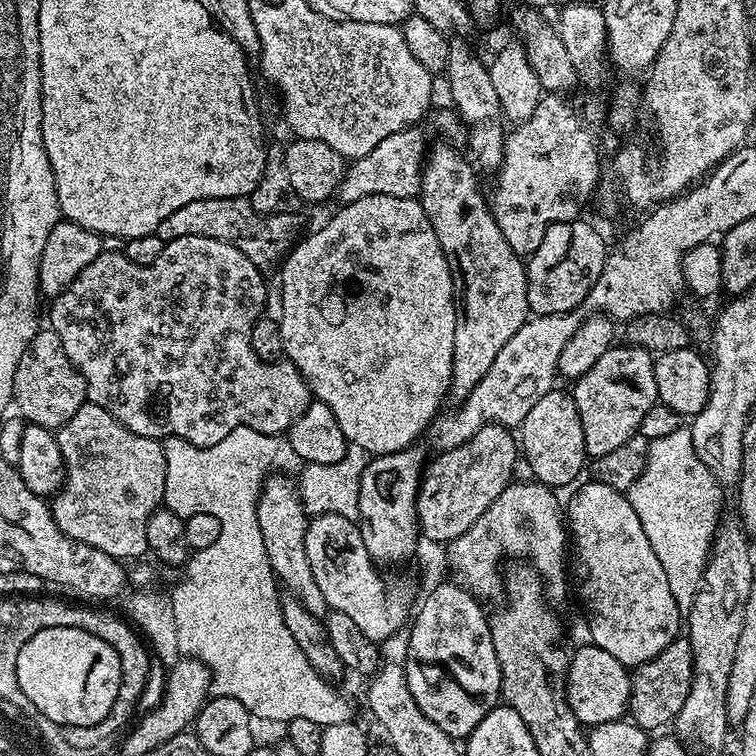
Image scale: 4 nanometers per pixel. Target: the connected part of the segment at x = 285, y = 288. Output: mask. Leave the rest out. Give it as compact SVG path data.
M363 196L358 198L358 202L345 204L337 209L317 232L310 233L300 245L297 243L283 257L278 319L282 330L284 355L304 375L304 380L312 389L313 397L330 406L330 410L334 410L334 418L338 418L338 426L342 426L342 434L348 439L349 444L362 446L362 449L372 456L385 456L390 452L400 452L403 448L411 447L419 436L421 439L441 411L440 403L443 402L444 396L446 400L449 395L452 386L456 325L456 296L452 292L452 275L446 262L446 254L442 254L438 234L434 234L434 226L430 226L430 218L426 218L426 210L421 206L419 199Z

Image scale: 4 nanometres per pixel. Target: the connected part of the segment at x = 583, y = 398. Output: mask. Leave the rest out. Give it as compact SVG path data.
M613 346L609 352L602 354L586 374L582 374L580 379L571 385L570 394L578 406L578 418L582 418L582 434L586 442L588 456L595 458L602 454L610 454L626 438L637 435L642 426L642 417L646 415L646 410L658 402L656 395L656 383L654 382L654 356L651 351L633 346Z

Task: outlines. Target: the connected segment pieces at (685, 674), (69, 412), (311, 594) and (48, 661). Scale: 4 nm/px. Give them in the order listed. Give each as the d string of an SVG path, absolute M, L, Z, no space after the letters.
M687 638L672 640L666 650L662 650L645 664L635 665L630 676L632 696L628 700L631 722L645 730L660 728L663 724L671 725L686 702L686 694L690 694L693 674L694 658Z
M40 330L28 343L18 362L18 370L14 370L12 399L15 411L27 423L53 430L70 422L70 418L74 418L74 414L78 414L78 410L88 400L86 382L80 371L70 362L70 358L66 358L66 350L62 350L62 341L58 339L58 334L51 330Z
M273 474L264 481L260 489L260 500L256 504L258 510L258 530L262 530L262 546L266 546L266 558L272 567L272 575L281 585L288 587L287 591L295 596L298 602L314 616L323 617L329 611L322 590L318 590L318 582L314 578L314 570L310 570L310 558L306 558L306 530L308 529L309 514L304 510L300 501L300 489L297 481L288 474Z
M78 628L39 630L18 650L18 683L49 725L90 727L102 722L118 695L119 658L112 645Z

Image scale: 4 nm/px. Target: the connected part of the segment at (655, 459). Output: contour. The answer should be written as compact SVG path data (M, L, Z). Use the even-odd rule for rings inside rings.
M684 426L674 430L674 434L665 434L662 438L654 438L648 441L646 466L642 470L638 482L634 482L634 486L630 486L627 490L626 495L630 506L634 506L634 514L638 514L638 522L642 522L642 530L646 530L646 538L650 538L650 546L654 549L654 555L658 557L658 562L662 562L662 570L666 570L666 582L670 582L670 594L674 594L674 602L680 607L681 613L688 613L700 589L700 583L704 577L704 568L708 565L708 554L712 550L712 538L716 535L716 528L720 525L722 519L720 499L723 498L724 492L725 489L716 481L716 475L704 465L702 458L698 458L698 454L694 450L691 431Z

